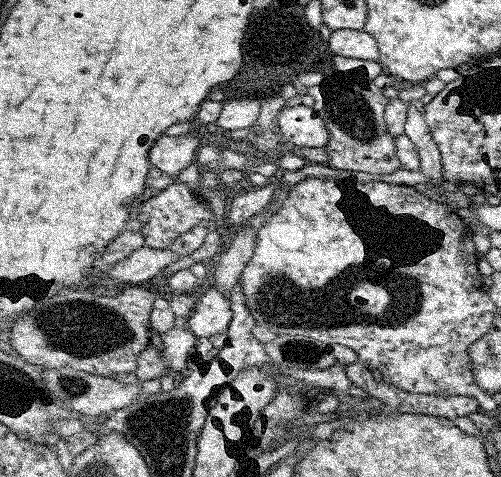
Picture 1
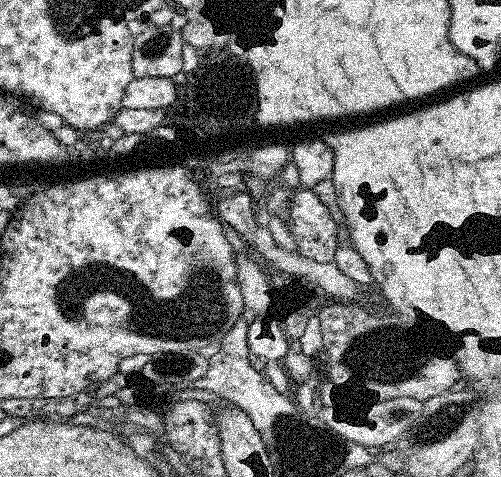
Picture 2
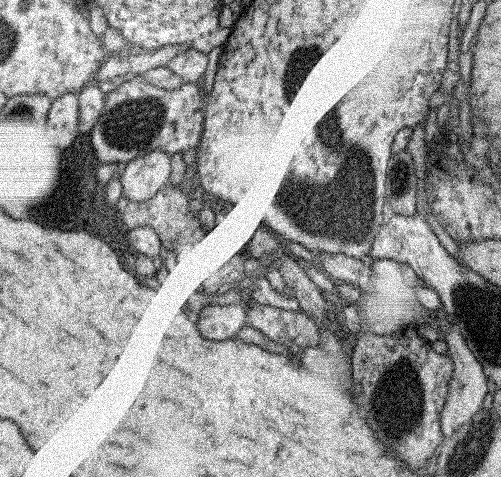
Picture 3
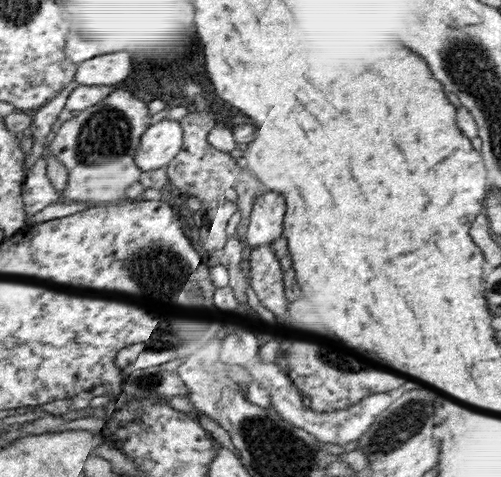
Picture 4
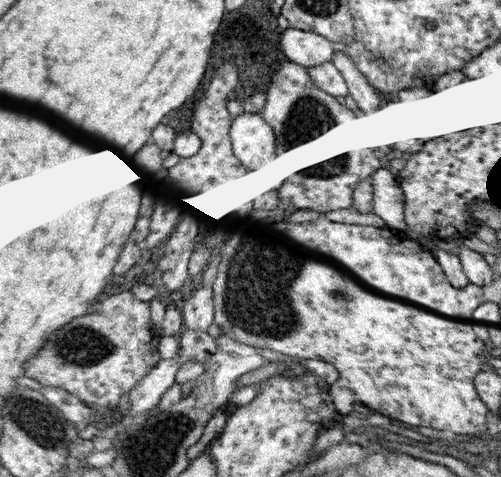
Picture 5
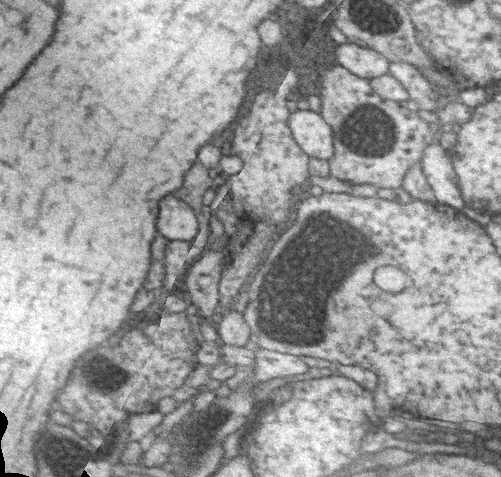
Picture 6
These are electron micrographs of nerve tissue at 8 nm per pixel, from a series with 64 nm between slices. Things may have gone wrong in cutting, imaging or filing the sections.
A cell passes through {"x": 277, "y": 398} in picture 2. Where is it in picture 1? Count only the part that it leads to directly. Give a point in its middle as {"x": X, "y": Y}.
{"x": 167, "y": 427}

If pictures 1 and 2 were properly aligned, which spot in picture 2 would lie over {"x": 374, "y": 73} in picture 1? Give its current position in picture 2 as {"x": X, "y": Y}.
{"x": 126, "y": 124}

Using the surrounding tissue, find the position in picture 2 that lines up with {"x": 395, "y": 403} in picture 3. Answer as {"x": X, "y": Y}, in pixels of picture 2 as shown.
{"x": 384, "y": 352}

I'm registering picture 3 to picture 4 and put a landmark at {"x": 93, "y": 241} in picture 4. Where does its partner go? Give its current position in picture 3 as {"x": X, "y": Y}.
{"x": 238, "y": 112}

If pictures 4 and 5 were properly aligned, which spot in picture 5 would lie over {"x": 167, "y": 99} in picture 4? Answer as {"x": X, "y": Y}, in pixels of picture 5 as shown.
{"x": 246, "y": 91}

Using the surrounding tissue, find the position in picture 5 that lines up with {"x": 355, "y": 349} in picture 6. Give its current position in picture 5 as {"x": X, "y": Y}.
{"x": 320, "y": 344}

